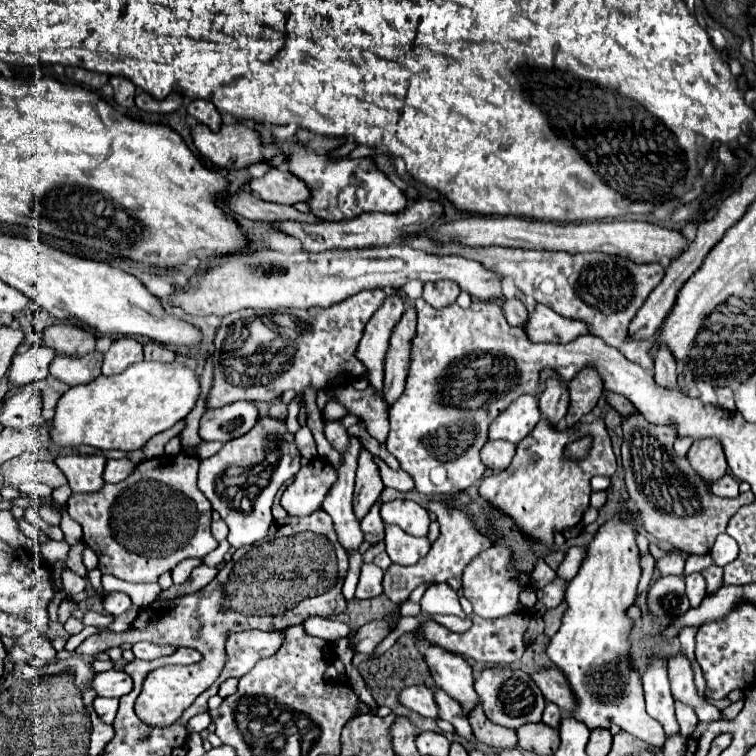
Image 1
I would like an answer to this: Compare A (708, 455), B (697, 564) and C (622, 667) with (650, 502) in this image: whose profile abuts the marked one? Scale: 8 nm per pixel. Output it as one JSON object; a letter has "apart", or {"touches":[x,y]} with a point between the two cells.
{"A":{"touches":[696,473]},"B":{"touches":[699,554]},"C":{"touches":[638,511]}}

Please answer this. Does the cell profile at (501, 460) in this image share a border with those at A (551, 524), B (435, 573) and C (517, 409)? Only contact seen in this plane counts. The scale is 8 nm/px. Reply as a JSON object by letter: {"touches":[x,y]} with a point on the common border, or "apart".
{"A":{"touches":[510,462]},"B":"apart","C":{"touches":[503,440]}}

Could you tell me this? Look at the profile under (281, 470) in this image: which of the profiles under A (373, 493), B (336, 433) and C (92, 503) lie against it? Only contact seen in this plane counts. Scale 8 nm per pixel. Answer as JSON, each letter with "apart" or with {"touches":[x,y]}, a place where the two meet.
{"A":"apart","B":"apart","C":{"touches":[200,489]}}

